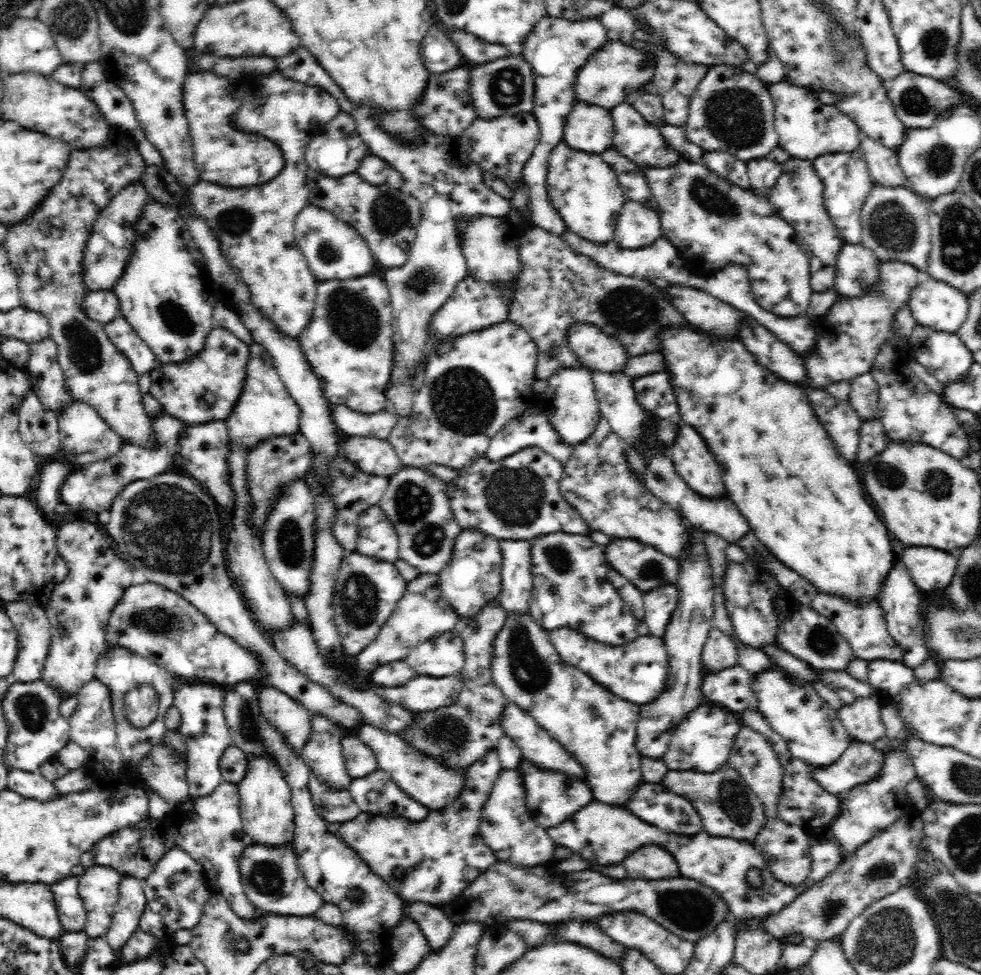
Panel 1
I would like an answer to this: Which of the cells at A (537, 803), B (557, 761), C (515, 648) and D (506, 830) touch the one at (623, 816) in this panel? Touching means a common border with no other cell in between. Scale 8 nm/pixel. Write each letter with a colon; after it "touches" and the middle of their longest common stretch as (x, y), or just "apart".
A: touches (570, 816)
B: apart
C: touches (607, 803)
D: touches (551, 837)

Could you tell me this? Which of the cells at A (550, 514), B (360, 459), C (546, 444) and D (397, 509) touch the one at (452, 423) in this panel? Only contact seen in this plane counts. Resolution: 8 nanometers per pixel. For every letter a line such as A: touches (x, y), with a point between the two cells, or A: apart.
A: touches (472, 462)
B: touches (395, 453)
C: touches (505, 425)
D: touches (414, 466)

